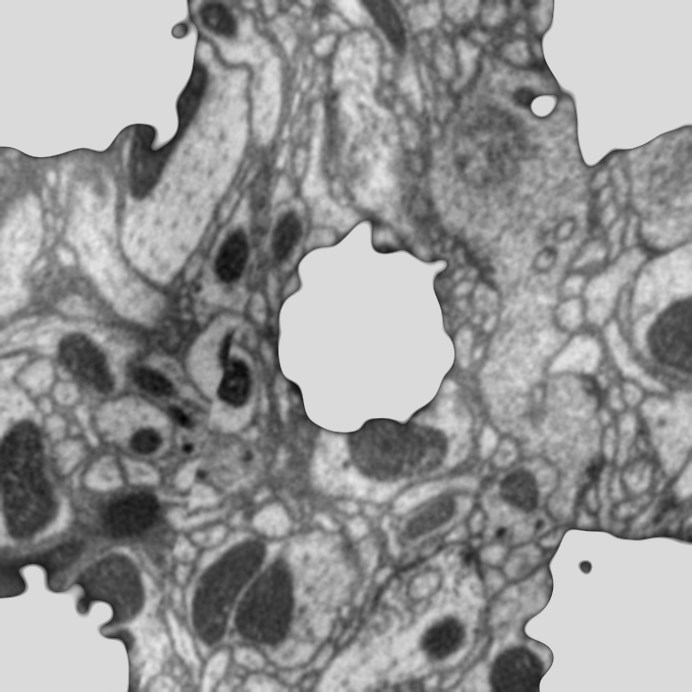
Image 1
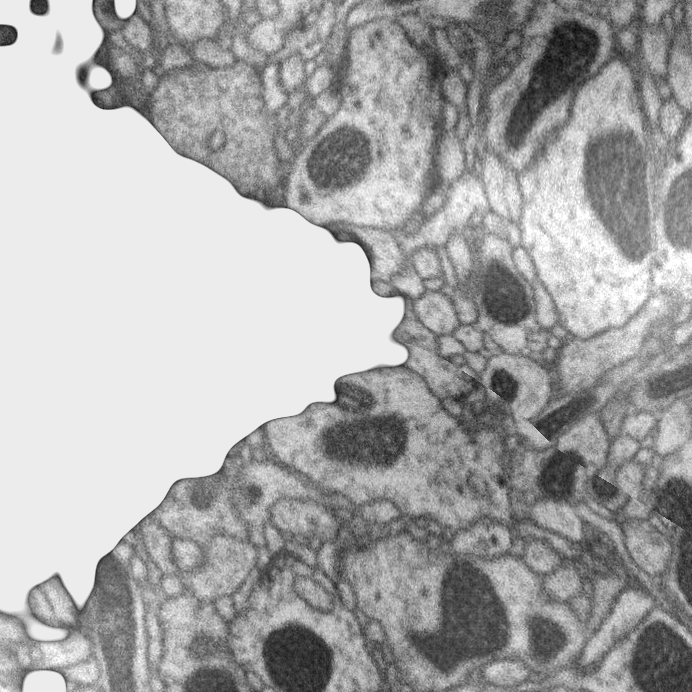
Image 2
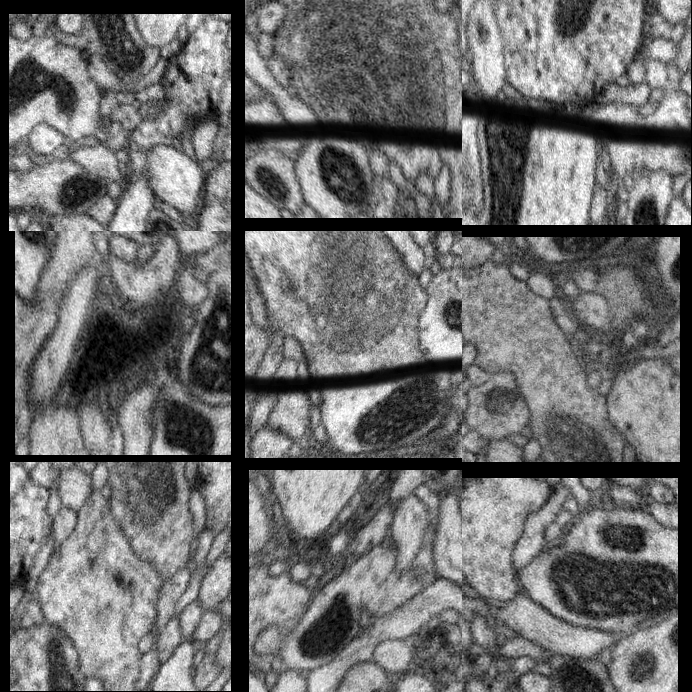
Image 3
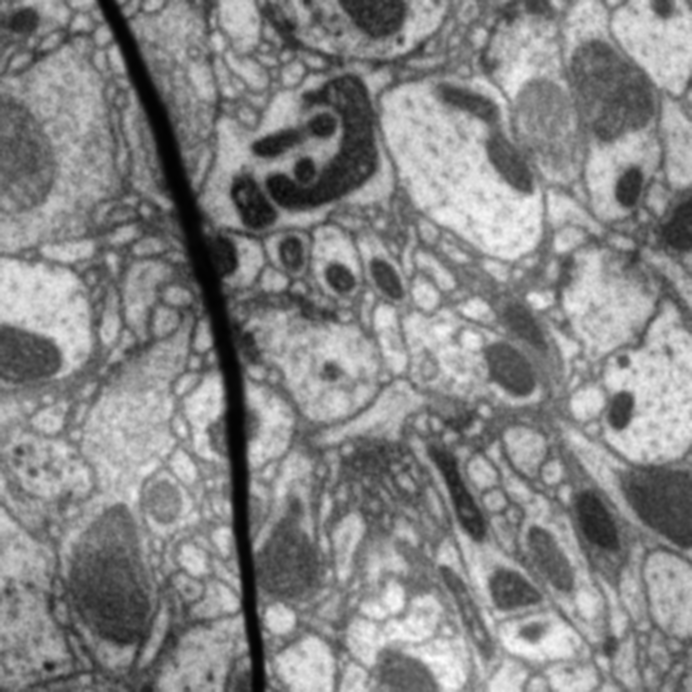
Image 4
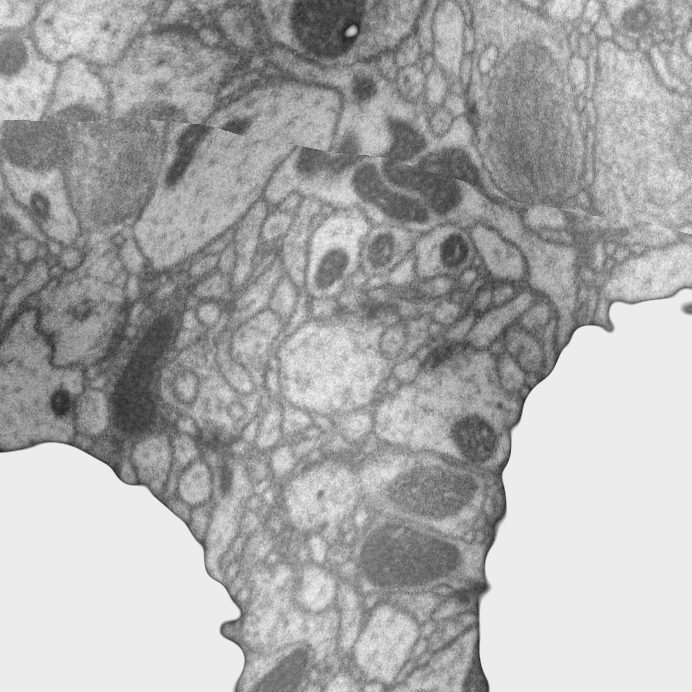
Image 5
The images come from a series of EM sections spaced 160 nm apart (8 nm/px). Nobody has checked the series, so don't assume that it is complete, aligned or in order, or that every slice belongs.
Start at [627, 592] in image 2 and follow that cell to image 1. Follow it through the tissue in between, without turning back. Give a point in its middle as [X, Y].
[181, 638]

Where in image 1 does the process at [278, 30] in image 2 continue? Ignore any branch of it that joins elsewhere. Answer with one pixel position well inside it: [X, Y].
[460, 3]

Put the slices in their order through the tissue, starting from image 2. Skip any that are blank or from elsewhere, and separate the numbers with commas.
2, 1, 3, 4, 5

